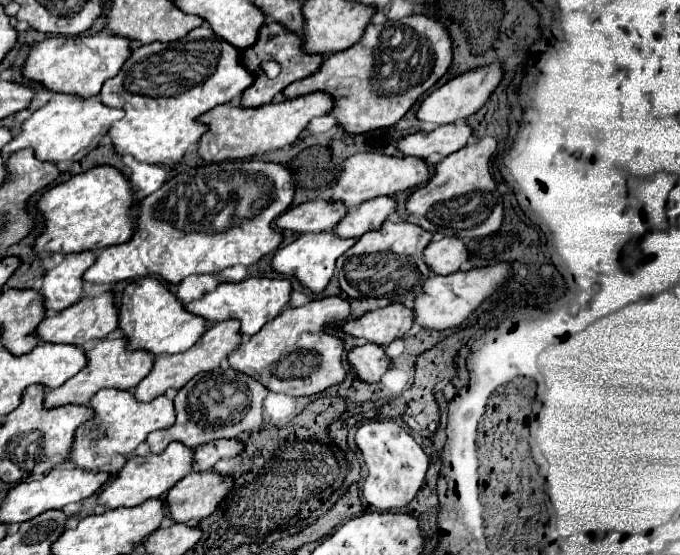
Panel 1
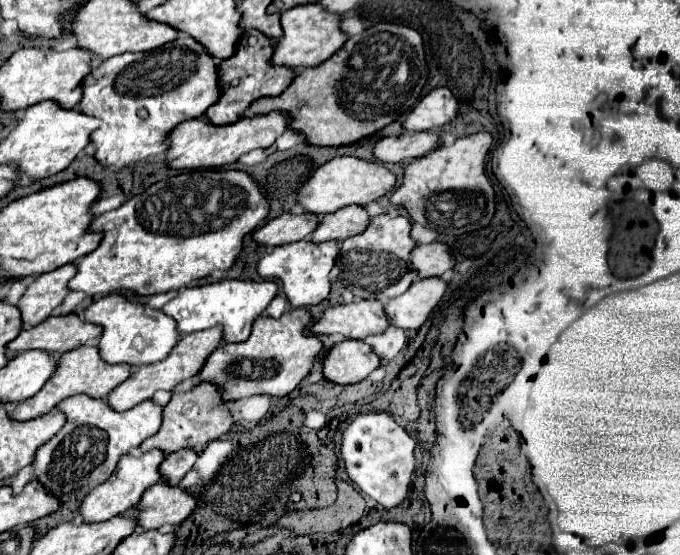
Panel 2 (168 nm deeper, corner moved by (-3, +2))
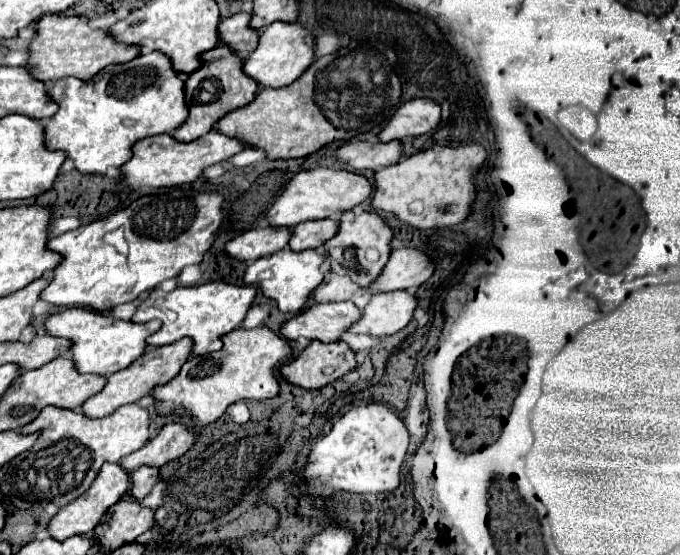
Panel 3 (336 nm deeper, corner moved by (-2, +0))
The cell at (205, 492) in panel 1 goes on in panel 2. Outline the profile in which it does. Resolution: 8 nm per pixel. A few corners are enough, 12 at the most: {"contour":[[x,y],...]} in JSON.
{"contour":[[158,482],[142,494],[142,530],[176,526],[192,514],[190,492]]}

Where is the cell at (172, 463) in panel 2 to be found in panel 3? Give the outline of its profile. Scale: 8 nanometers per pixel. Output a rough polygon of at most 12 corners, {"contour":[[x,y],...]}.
{"contour":[[141,466],[131,474],[127,496],[141,500],[159,482],[159,468]]}

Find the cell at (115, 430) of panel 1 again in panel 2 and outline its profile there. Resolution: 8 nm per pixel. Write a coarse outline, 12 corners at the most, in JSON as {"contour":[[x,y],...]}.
{"contour":[[78,394],[38,448],[32,480],[60,496],[106,482],[162,420],[152,400],[112,412]]}

